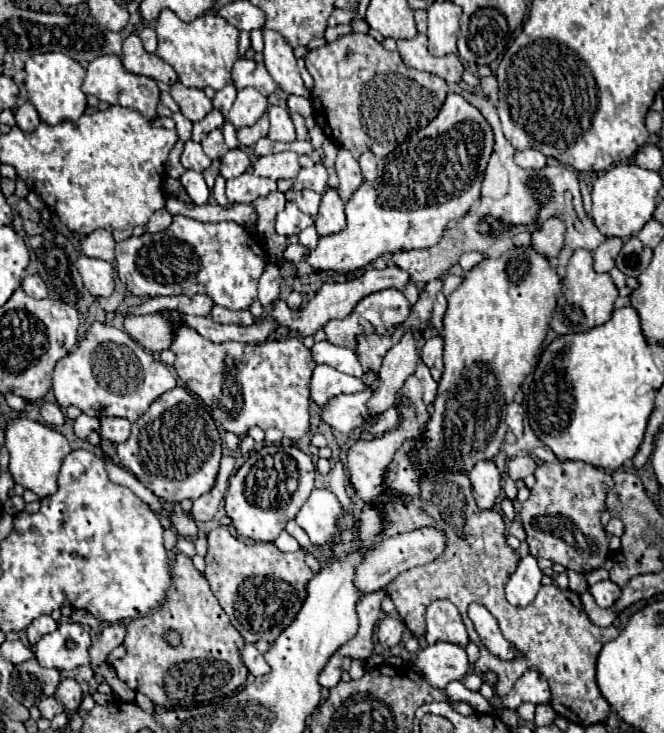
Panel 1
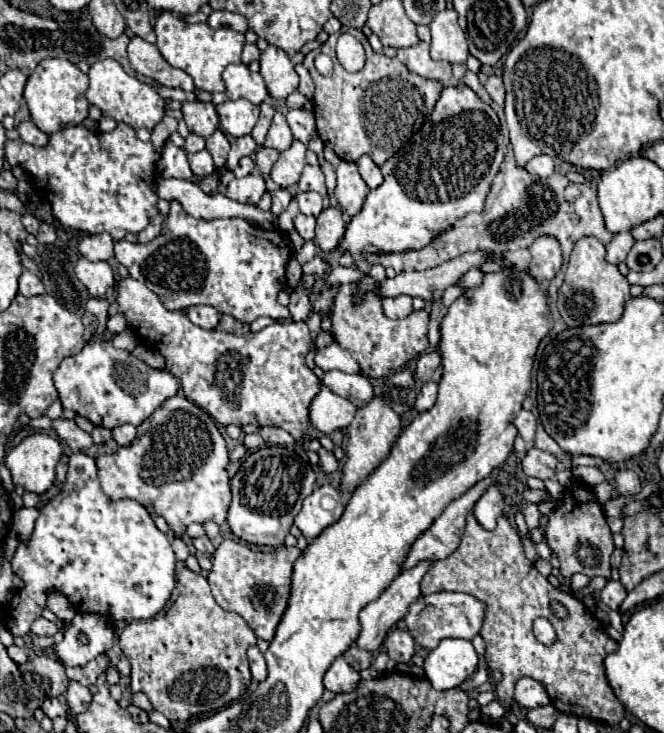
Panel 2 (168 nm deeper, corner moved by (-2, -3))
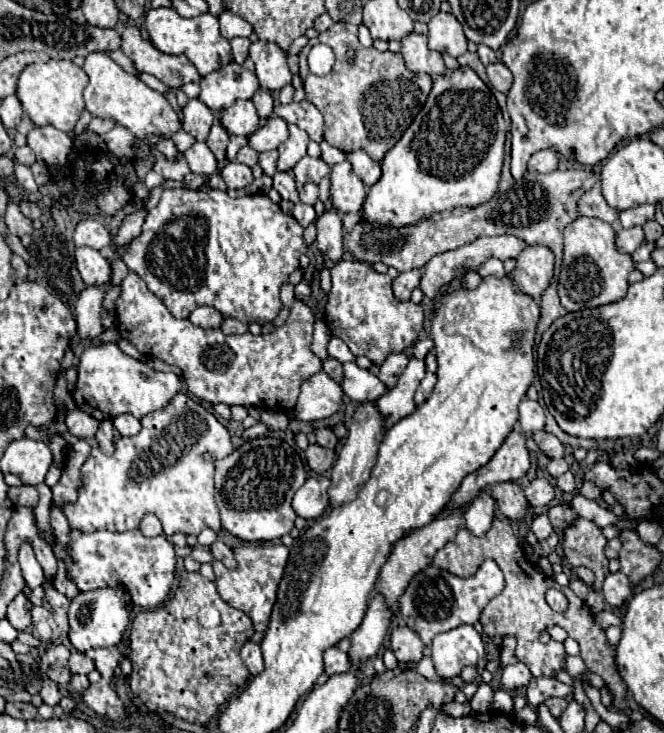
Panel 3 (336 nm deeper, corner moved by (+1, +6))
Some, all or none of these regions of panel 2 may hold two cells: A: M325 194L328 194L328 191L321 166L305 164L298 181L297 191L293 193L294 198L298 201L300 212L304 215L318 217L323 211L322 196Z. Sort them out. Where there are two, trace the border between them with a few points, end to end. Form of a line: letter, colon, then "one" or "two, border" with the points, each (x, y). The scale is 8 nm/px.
A: two, border (297, 190), (315, 190), (322, 195)

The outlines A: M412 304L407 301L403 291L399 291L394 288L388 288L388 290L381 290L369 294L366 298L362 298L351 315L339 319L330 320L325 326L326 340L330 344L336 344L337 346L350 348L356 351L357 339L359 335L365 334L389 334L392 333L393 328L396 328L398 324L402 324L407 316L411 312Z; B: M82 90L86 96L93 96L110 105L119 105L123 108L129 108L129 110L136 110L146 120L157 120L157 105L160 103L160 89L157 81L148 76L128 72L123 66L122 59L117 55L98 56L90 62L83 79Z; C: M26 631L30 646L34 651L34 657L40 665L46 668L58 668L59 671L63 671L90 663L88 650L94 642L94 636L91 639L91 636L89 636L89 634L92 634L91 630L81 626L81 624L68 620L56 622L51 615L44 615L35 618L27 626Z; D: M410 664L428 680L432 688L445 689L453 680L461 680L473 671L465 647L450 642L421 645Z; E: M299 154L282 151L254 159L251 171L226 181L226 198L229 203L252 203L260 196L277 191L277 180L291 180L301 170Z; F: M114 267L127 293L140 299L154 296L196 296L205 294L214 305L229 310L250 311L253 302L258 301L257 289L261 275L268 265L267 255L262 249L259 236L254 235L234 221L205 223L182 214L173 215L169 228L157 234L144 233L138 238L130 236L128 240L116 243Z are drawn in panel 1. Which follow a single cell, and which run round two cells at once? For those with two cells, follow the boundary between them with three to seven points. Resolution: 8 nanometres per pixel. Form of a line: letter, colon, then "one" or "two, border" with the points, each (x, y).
A: one
B: one
C: two, border (59, 622), (53, 631), (45, 633), (31, 646)
D: one
E: two, border (250, 171), (255, 175), (270, 177), (275, 181)
F: one

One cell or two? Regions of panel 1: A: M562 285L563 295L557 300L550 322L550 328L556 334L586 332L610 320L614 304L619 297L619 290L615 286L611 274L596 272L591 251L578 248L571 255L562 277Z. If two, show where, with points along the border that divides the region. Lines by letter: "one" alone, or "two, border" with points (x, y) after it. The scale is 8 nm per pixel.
A: one

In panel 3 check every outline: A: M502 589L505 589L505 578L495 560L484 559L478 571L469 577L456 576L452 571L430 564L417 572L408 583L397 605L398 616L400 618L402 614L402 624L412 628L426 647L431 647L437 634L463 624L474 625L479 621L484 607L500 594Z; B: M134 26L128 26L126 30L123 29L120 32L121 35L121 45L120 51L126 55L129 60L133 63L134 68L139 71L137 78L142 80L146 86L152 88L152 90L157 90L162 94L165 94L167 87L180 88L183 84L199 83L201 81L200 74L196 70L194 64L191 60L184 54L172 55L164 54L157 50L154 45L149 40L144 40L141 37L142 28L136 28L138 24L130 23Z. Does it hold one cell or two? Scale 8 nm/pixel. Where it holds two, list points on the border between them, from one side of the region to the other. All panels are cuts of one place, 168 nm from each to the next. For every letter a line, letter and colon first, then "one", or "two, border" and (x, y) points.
A: one
B: two, border (139, 72), (151, 73), (167, 86)

